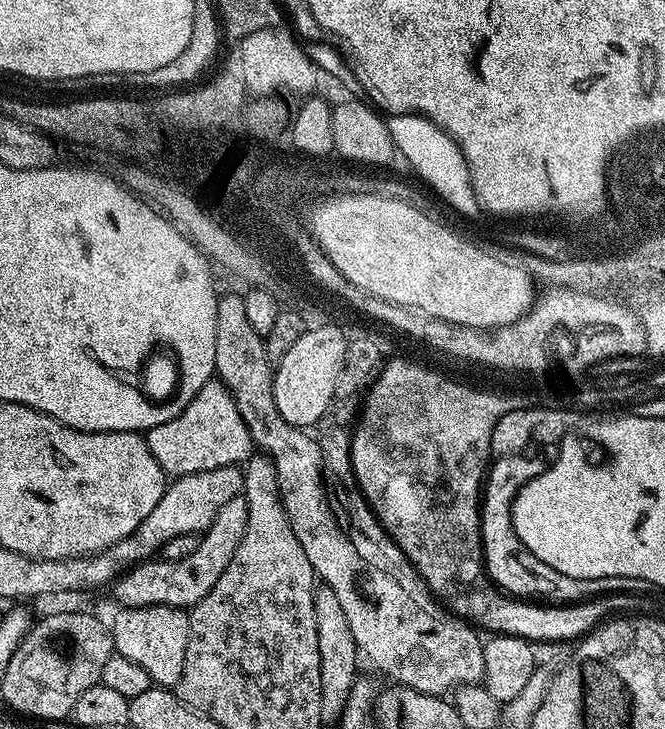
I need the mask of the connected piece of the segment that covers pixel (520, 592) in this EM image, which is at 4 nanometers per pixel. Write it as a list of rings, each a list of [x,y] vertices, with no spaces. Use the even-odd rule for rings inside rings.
[[[524,458],[511,461],[513,464],[509,472],[500,472],[497,476],[489,475],[482,492],[480,541],[484,544],[484,566],[493,584],[516,598],[535,598],[540,602],[555,602],[560,606],[578,604],[593,598],[609,598],[612,595],[642,598],[648,585],[642,578],[570,578],[570,574],[554,570],[551,565],[526,550],[514,528],[512,503],[516,501],[520,489],[529,480],[540,475],[542,464],[536,460],[520,459]]]

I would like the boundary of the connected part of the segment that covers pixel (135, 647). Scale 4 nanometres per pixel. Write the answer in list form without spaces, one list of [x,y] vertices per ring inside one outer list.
[[[165,604],[121,607],[119,611],[110,620],[115,655],[130,658],[130,662],[138,662],[138,666],[150,674],[153,685],[175,689],[178,678],[182,678],[182,662],[186,662],[186,642],[190,642],[189,613],[183,608]]]

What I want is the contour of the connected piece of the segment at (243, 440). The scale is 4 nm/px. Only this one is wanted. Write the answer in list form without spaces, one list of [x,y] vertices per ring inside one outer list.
[[[213,378],[190,398],[190,402],[170,422],[162,422],[162,426],[148,429],[146,439],[150,446],[150,454],[162,466],[162,470],[172,478],[218,470],[231,464],[240,466],[253,455],[252,435],[242,422],[242,414],[238,414],[236,400],[230,390],[219,378]]]

